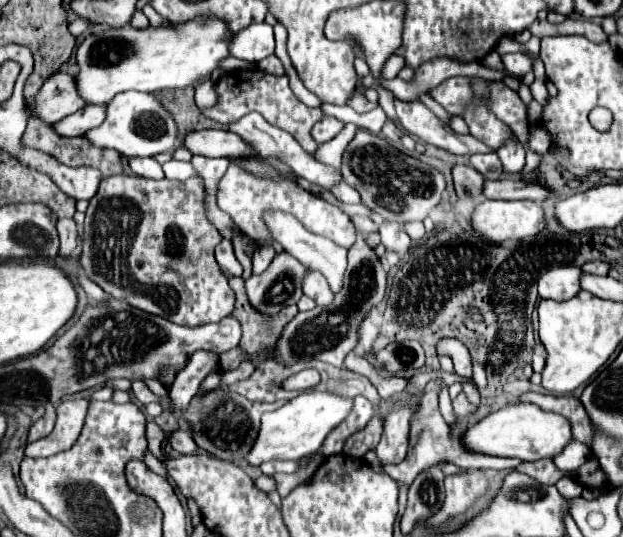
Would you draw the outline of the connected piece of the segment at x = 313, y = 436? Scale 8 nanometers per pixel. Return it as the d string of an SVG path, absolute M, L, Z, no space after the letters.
M311 389L311 391L297 395L281 409L265 413L261 417L261 431L251 453L247 455L247 463L261 465L273 459L301 461L309 455L315 455L321 449L327 433L331 433L351 413L351 409L353 409L353 399L341 397L331 391Z

